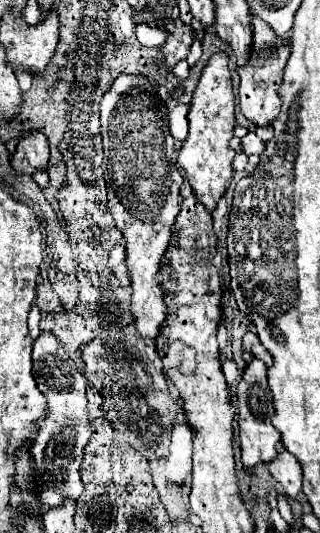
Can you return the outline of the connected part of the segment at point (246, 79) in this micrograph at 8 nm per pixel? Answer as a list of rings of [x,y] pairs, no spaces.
[[[259,16],[251,18],[253,22],[253,52],[247,68],[237,68],[241,76],[241,88],[239,88],[239,106],[243,116],[253,122],[255,126],[271,126],[273,120],[279,116],[281,98],[277,94],[281,80],[283,80],[283,68],[289,58],[289,40],[287,44],[279,44],[275,36],[271,36],[271,28],[259,20]]]

